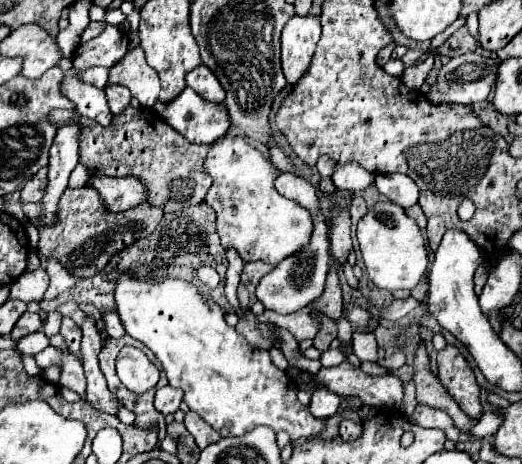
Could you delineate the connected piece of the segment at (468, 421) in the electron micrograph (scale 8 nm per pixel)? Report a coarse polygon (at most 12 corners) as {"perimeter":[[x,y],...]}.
{"perimeter":[[421,340],[413,360],[417,402],[445,410],[461,432],[479,420],[449,396]]}

